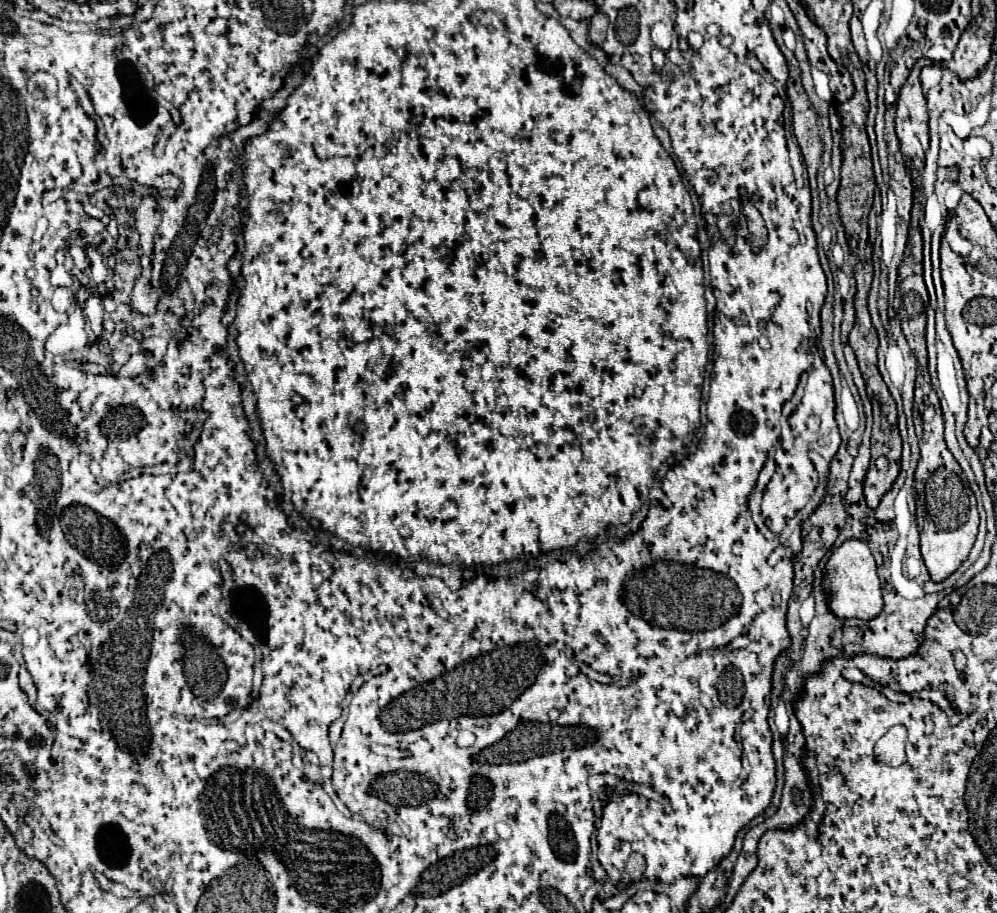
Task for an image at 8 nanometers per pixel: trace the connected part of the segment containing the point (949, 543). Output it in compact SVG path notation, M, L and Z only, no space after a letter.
M902 320L904 336L918 360L912 416L914 416L916 436L920 440L920 462L914 476L920 552L930 572L930 578L934 582L942 582L968 558L978 532L978 510L976 510L976 498L974 494L970 494L966 476L944 442L944 418L942 418L936 390L930 384L924 328L926 328L926 320Z

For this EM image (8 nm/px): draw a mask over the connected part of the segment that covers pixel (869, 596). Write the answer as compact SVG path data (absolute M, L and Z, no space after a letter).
M852 538L834 550L826 564L824 590L830 592L830 610L840 618L862 618L870 620L882 610L882 588L876 574L876 562L870 548L864 542Z

